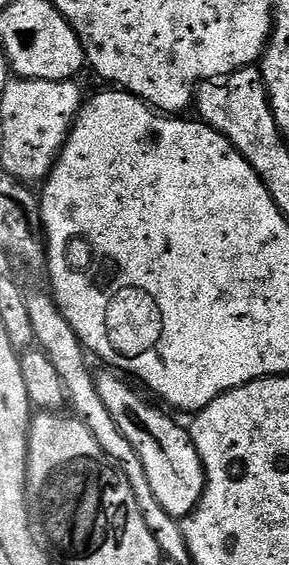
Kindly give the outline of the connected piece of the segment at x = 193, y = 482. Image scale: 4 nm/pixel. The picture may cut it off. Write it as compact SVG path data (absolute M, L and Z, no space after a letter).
M113 370L97 372L95 379L99 397L107 406L108 413L115 420L119 430L126 436L131 446L142 459L143 468L147 472L148 491L153 491L157 504L169 516L184 518L196 511L201 499L205 496L205 467L199 458L199 450L195 446L190 429L176 424L168 411L160 412L156 403L148 404L131 385L124 375Z

